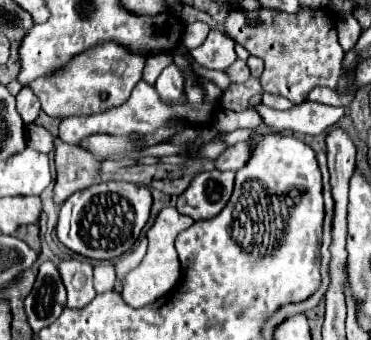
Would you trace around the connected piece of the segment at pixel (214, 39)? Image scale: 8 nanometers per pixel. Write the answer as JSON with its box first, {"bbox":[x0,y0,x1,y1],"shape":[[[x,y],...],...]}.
{"bbox":[191,29,237,69],"shape":[[[211,29],[205,43],[191,51],[191,57],[195,57],[195,61],[207,69],[223,69],[223,57],[227,57],[225,67],[237,57],[233,47],[235,41],[227,33]]]}

